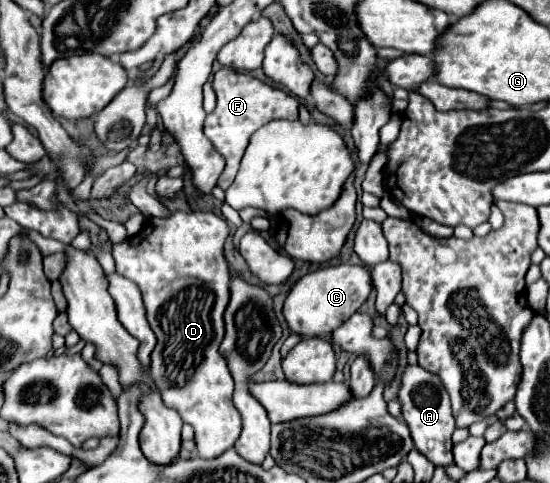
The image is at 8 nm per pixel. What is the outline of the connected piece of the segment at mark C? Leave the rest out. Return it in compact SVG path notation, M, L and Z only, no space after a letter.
M343 263L311 271L291 287L283 303L283 317L287 329L301 337L321 337L325 333L331 333L361 307L369 291L371 291L369 267L355 267Z

